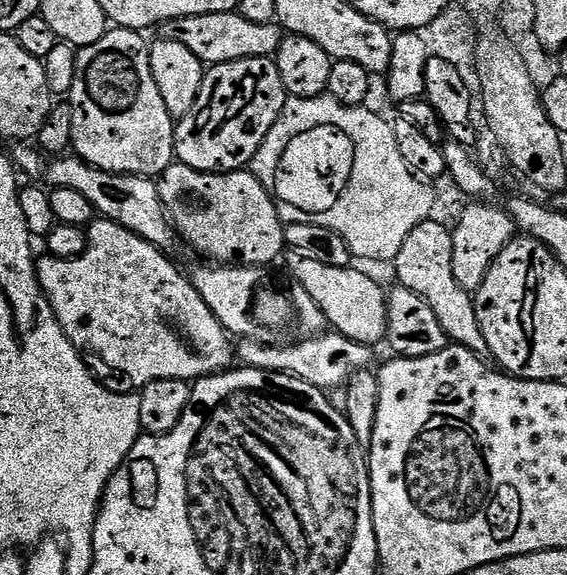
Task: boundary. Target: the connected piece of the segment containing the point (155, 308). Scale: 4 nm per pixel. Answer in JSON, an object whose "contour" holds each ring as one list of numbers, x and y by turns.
{"contour":[[99,217,90,223,86,236,86,251,75,258,39,257,36,262,38,283,52,304,64,336,72,340,79,354,99,362,106,370,115,370,127,378,134,388,147,386,156,380,180,380,193,383,210,374,229,370,235,365,236,350,231,335,219,324,216,316,204,304,193,281,186,278,169,262,167,255,148,240,128,232,109,218]]}

